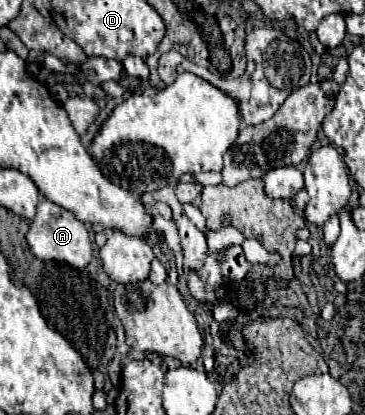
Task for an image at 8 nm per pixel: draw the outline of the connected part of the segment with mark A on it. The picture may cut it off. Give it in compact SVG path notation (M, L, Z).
M45 197L39 201L35 217L29 221L27 247L41 261L63 261L63 263L69 263L71 267L77 267L77 269L87 267L87 263L91 261L91 255L93 255L91 239L89 239L85 225L73 213L47 201Z

